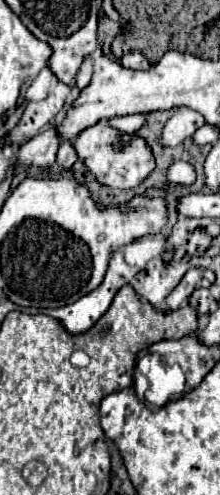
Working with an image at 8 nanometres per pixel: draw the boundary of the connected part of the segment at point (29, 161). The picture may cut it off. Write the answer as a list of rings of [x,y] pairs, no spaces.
[[[49,125],[39,137],[33,137],[19,147],[17,165],[49,169],[55,163],[57,149],[59,149],[59,139],[55,133],[55,125]]]

